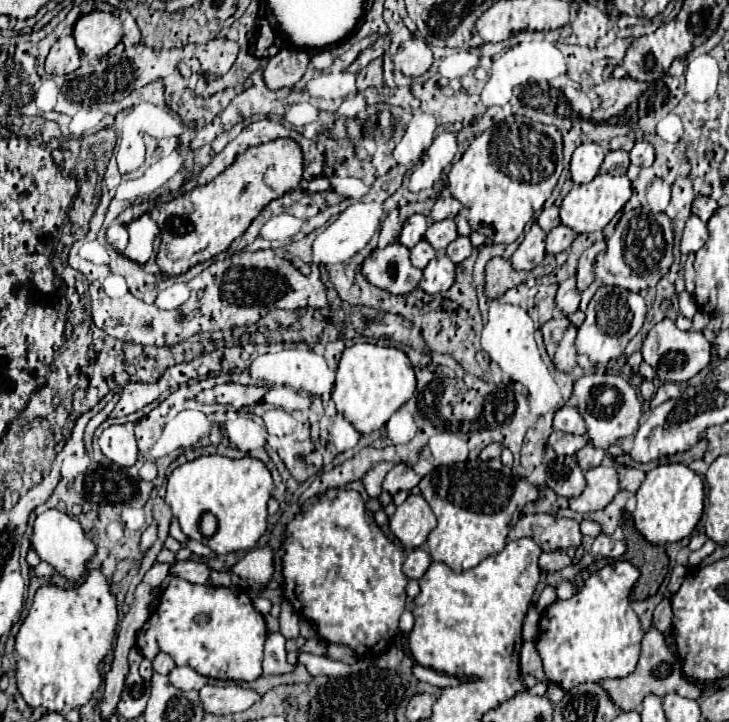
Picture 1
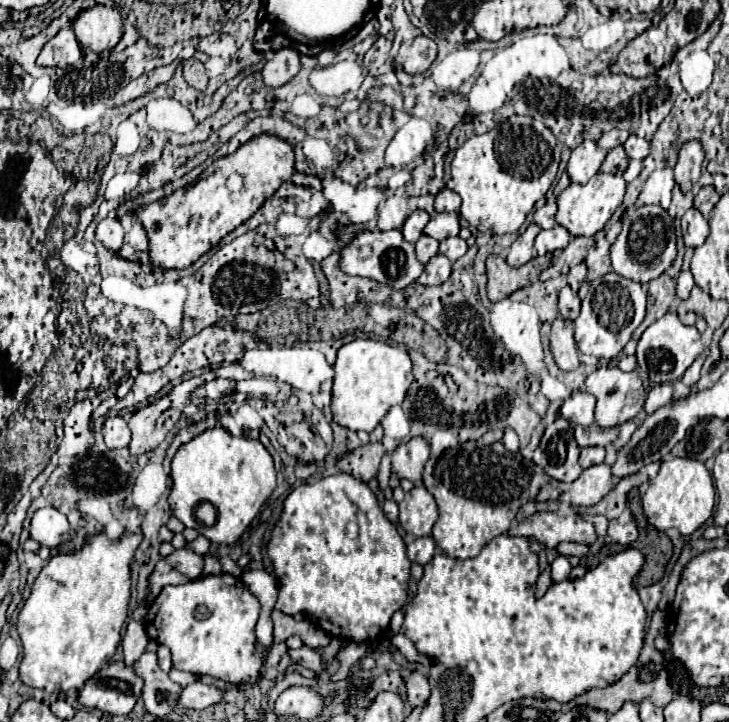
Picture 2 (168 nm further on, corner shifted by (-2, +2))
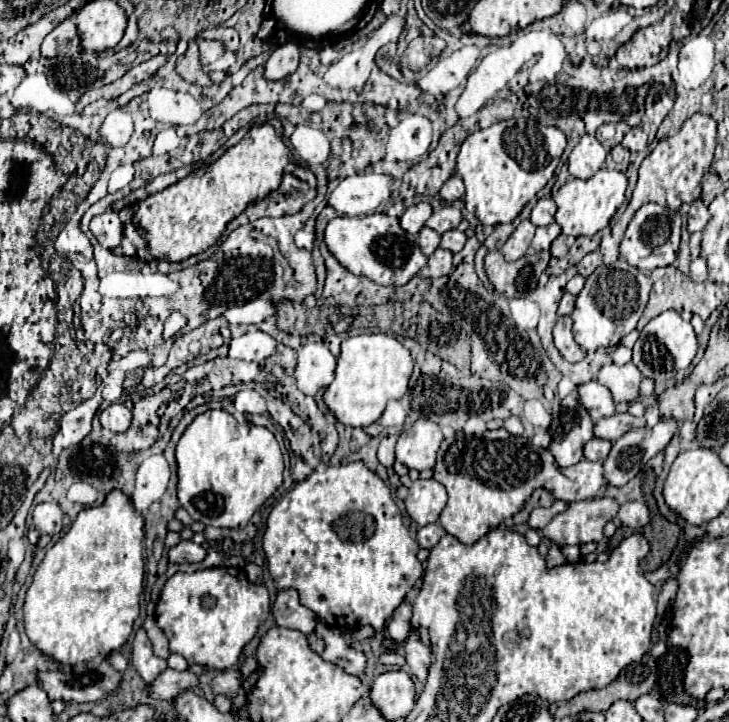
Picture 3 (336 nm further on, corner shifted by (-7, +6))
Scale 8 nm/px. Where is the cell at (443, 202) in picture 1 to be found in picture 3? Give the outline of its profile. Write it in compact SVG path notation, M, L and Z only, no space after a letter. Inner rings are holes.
M457 174L451 176L451 178L441 186L441 190L439 190L439 196L441 196L445 202L449 202L449 204L461 200L463 194L465 194L465 186L463 186L463 180L461 180Z

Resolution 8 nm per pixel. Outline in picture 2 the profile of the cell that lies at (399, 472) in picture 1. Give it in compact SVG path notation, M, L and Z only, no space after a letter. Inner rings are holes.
M412 438L404 444L400 444L392 452L392 472L398 474L398 478L408 480L420 480L424 464L430 456L430 444L426 438Z

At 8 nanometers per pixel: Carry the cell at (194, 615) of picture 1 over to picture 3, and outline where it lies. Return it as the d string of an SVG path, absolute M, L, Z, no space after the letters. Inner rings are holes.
M219 566L193 574L177 572L169 578L157 602L157 624L169 638L173 654L181 654L189 664L223 672L239 662L243 648L253 640L269 612L271 600L265 584L249 582L241 568Z

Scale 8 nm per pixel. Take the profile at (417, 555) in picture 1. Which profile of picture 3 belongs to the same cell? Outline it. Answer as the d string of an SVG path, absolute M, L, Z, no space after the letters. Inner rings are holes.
M427 524L427 526L419 528L419 532L417 532L417 542L419 542L421 548L431 550L443 536L445 536L445 530L443 530L439 524Z

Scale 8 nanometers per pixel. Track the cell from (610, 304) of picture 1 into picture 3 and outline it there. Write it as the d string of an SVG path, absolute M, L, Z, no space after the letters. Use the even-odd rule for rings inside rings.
M617 260L609 266L599 266L585 282L585 288L577 296L573 318L573 334L575 342L583 350L597 350L597 348L615 348L619 346L621 338L635 330L637 320L641 318L647 298L651 290L651 280L639 272L637 268L629 266L625 260Z

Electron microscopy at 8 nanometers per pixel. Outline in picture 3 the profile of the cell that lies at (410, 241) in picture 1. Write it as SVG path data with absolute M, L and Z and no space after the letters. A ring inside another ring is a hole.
M419 202L419 204L411 206L411 208L407 208L403 212L403 216L399 218L401 220L401 228L405 232L409 232L409 234L419 234L419 230L425 226L427 218L431 216L431 212L433 210L431 210L431 206L427 202Z

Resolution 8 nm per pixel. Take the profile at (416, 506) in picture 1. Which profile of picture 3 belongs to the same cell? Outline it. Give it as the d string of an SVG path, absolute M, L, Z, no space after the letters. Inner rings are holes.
M433 478L431 480L415 480L413 486L409 488L409 496L405 500L407 514L419 526L437 522L445 504L447 504L445 486L441 486Z

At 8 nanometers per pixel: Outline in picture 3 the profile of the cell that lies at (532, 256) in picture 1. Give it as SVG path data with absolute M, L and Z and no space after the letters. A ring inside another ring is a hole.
M523 220L517 230L511 234L509 242L505 242L503 246L503 256L507 262L515 262L519 258L523 258L531 246L531 240L535 236L535 226L531 224L531 220Z

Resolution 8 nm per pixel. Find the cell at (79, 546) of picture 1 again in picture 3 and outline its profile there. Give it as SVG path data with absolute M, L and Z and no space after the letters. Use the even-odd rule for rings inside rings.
M37 504L33 510L33 526L41 532L41 534L59 534L63 528L63 512L59 508L59 504Z

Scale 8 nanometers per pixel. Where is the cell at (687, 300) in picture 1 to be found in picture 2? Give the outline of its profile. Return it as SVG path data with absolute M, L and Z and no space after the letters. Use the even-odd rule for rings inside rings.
M680 272L678 276L678 296L680 298L688 298L690 296L690 290L694 288L694 278L690 272Z

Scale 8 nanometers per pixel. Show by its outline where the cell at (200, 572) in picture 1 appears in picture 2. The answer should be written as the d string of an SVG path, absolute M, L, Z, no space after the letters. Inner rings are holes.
M182 548L182 550L174 550L166 562L178 570L180 574L184 574L188 580L194 580L198 576L202 576L202 568L204 568L204 560L202 556L198 556L196 552L188 550L188 548Z

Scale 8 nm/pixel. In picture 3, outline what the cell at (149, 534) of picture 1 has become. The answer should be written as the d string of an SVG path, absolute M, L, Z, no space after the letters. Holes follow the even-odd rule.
M119 490L109 492L101 506L79 512L69 532L47 550L25 596L25 632L41 654L47 654L57 664L75 666L81 662L93 662L97 656L107 658L111 652L121 650L133 632L135 618L139 616L139 596L143 592L145 574L141 554L143 538L143 518L133 510L131 500Z

